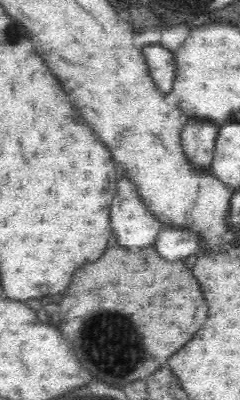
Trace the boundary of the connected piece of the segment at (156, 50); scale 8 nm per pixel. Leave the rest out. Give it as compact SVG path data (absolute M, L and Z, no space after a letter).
M152 44L143 48L143 55L156 87L170 98L176 71L174 52Z

